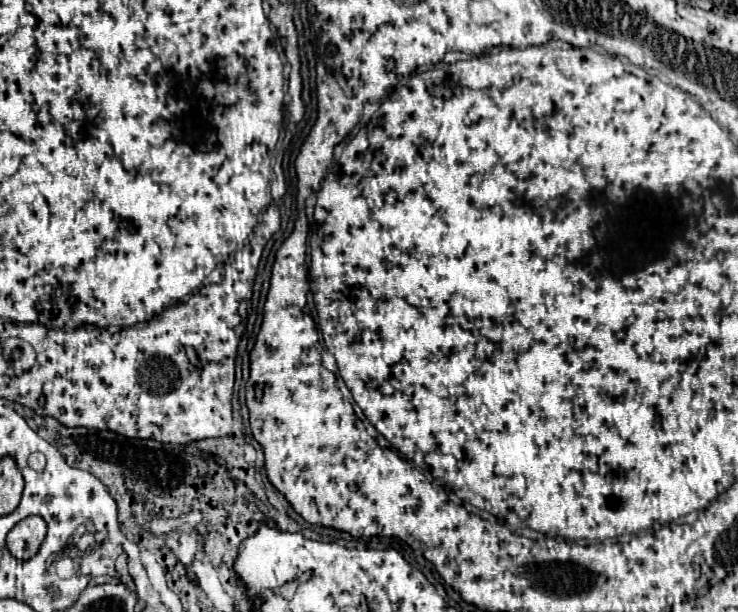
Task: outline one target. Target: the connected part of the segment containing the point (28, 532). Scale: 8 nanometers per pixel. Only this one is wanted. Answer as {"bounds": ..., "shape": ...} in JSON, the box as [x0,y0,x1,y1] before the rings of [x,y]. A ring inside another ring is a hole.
{"bounds":[6,515,46,561],"shape":[[[32,515],[14,525],[14,529],[8,533],[6,543],[16,559],[26,561],[38,553],[44,539],[46,539],[46,521],[38,515]]]}

